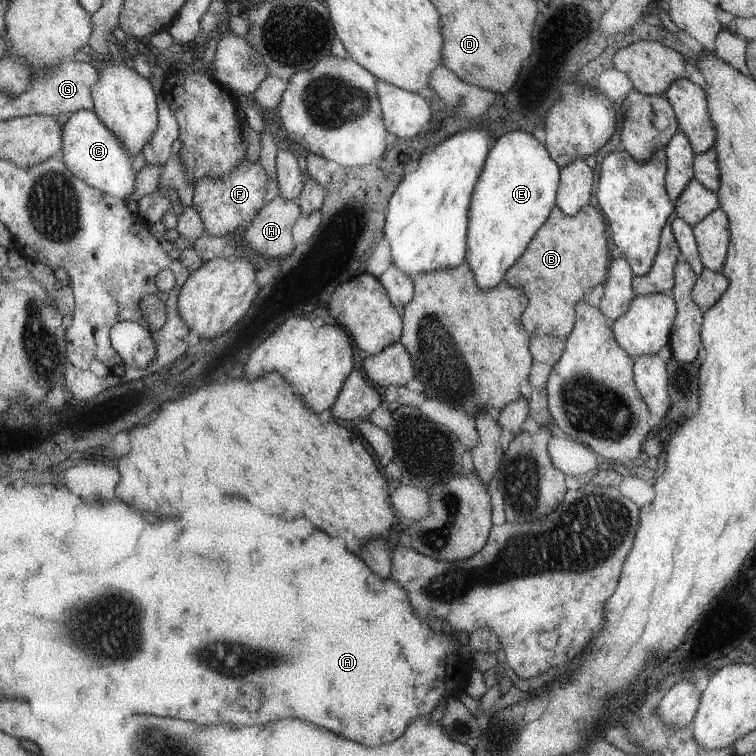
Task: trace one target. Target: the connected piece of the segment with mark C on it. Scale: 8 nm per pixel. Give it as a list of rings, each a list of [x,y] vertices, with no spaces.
[[[75,111],[62,126],[62,148],[59,157],[87,186],[110,193],[123,200],[133,192],[135,172],[131,170],[131,157],[114,134],[98,119],[94,111]]]

